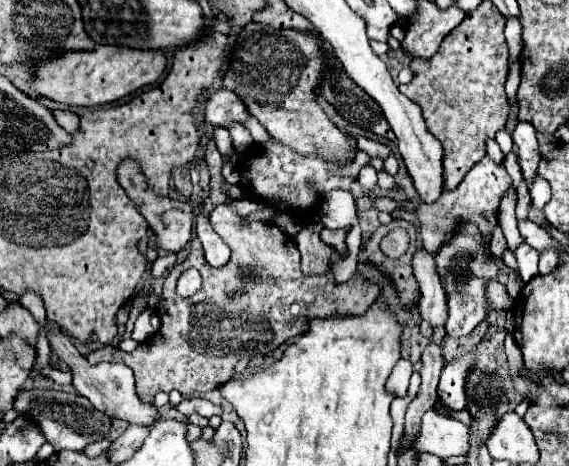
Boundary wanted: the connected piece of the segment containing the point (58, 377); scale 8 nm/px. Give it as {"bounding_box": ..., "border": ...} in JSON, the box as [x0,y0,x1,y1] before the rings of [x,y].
{"bounding_box":[33,364,72,386],"border":[[[34,364],[33,370],[36,370],[44,377],[52,379],[56,384],[60,386],[70,385],[72,381],[72,374],[70,371],[64,372],[59,369],[54,369],[50,366],[47,366],[44,369],[38,369],[36,364]]]}

